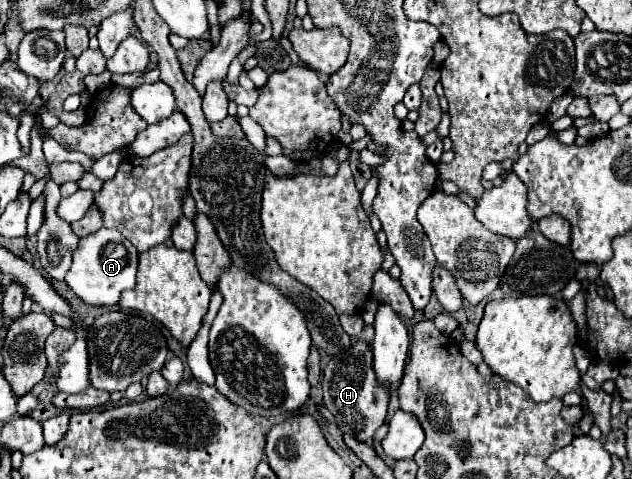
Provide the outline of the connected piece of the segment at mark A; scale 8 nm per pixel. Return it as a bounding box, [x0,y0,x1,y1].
[66,227,138,305]

